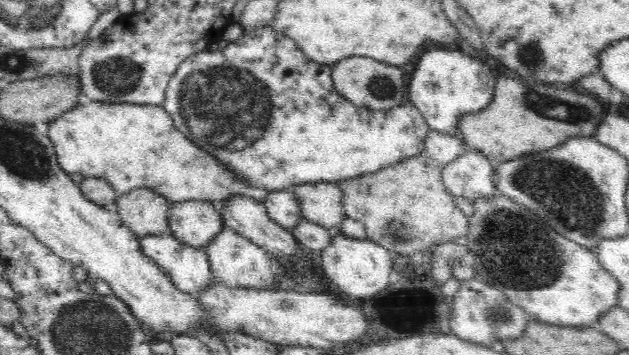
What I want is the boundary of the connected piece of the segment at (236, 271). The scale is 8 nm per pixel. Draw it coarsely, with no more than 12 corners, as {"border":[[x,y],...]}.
{"border":[[229,226],[204,247],[211,280],[271,290],[268,251]]}

